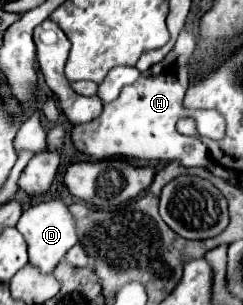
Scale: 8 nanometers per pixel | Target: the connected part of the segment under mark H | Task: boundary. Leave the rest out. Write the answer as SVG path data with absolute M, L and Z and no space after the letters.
M185 28L179 32L179 38L173 50L147 72L143 72L135 84L125 86L115 102L105 104L99 118L87 124L79 124L73 128L71 140L75 148L83 154L89 154L93 160L101 160L107 156L127 156L141 158L147 162L179 162L183 166L209 166L211 158L205 144L197 136L185 136L177 130L177 120L195 118L197 132L211 134L211 138L219 140L225 134L225 120L215 110L185 110L183 96L189 86L189 70L187 58L195 48L195 34Z

